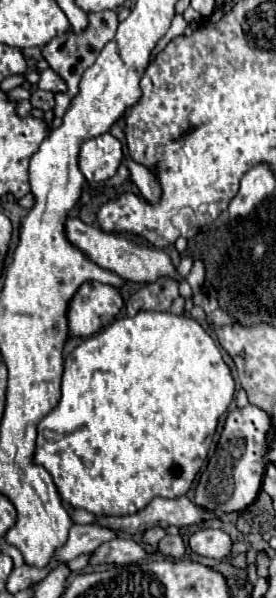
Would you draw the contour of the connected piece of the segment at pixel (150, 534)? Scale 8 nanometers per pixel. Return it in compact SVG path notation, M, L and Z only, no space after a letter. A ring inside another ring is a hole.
M153 527L153 529L147 529L143 533L143 545L157 545L165 535L165 529L161 527Z

